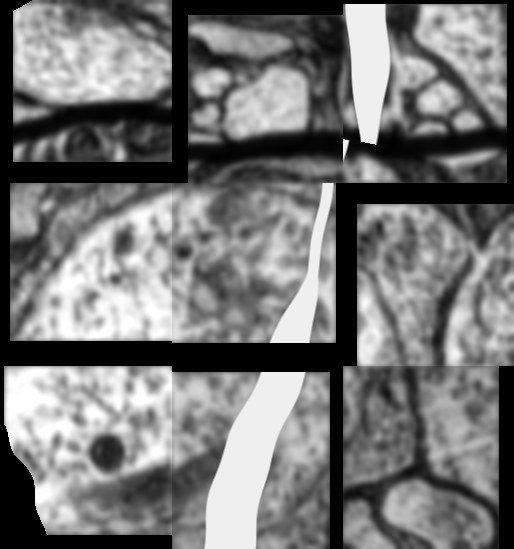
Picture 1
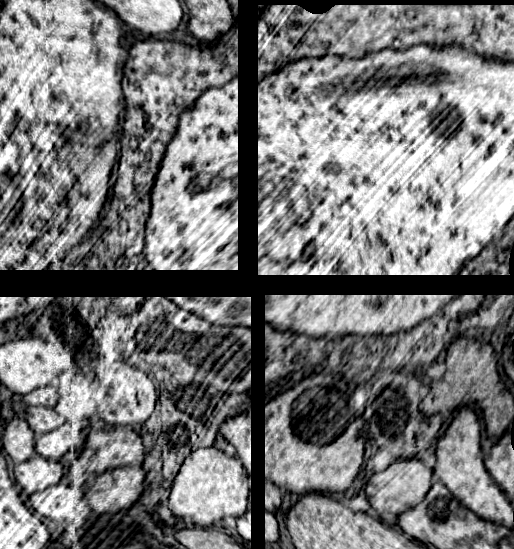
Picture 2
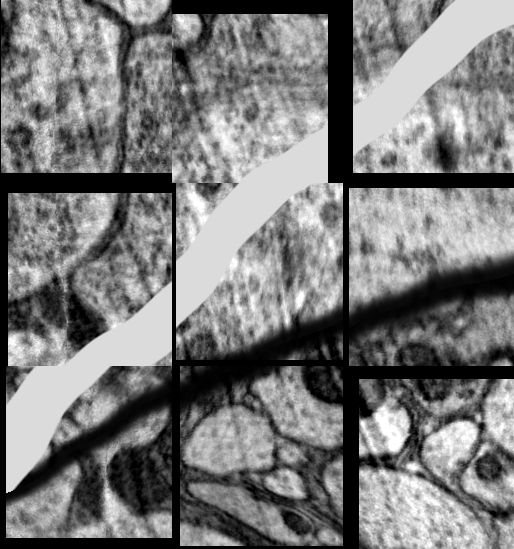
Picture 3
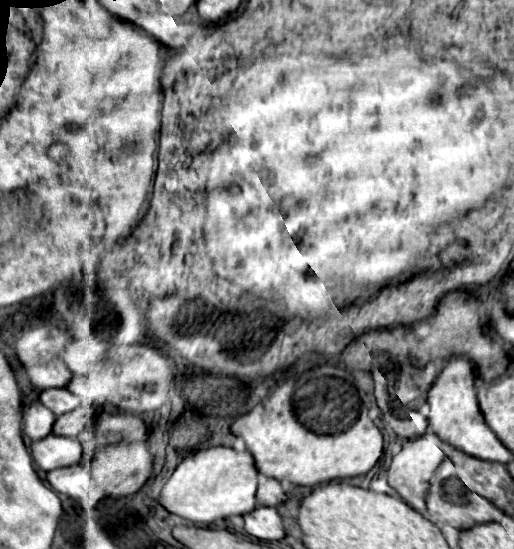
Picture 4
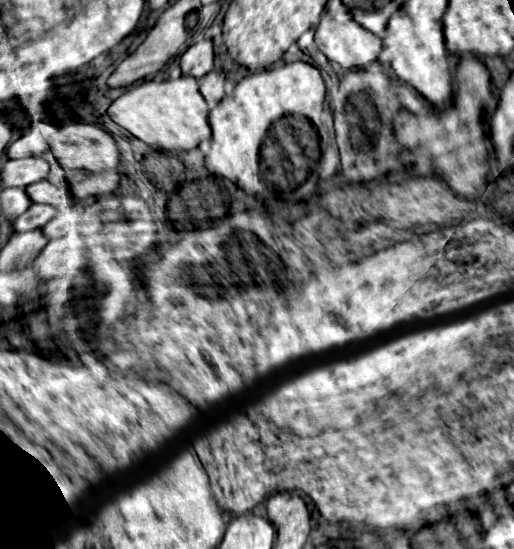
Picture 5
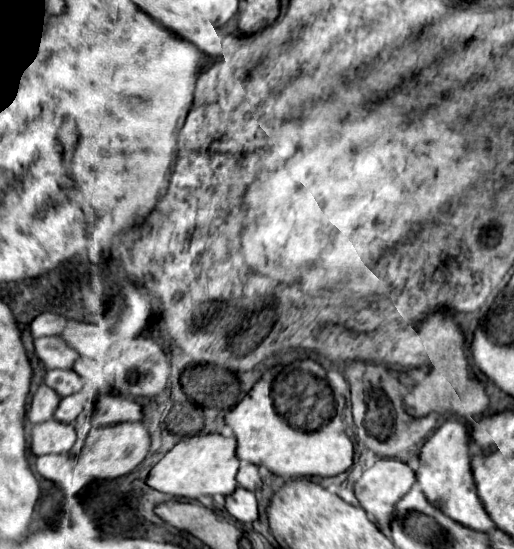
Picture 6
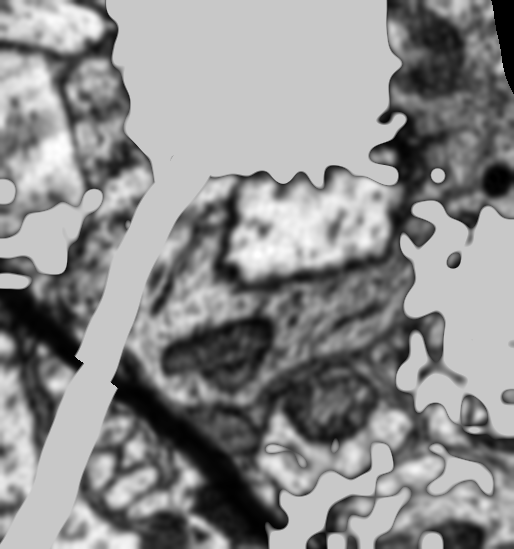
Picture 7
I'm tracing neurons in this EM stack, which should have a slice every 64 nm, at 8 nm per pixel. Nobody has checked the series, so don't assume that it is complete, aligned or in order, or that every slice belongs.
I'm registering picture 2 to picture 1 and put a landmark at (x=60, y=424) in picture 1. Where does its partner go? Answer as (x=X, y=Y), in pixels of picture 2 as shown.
(x=477, y=165)

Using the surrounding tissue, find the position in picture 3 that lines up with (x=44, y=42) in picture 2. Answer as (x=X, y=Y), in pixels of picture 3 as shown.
(x=56, y=58)

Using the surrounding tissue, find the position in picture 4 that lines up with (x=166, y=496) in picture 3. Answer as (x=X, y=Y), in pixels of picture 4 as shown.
(x=154, y=546)

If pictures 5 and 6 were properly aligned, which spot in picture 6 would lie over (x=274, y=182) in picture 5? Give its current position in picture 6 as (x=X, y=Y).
(x=283, y=382)

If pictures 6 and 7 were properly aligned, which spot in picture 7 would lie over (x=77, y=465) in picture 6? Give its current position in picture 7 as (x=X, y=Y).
(x=179, y=486)

